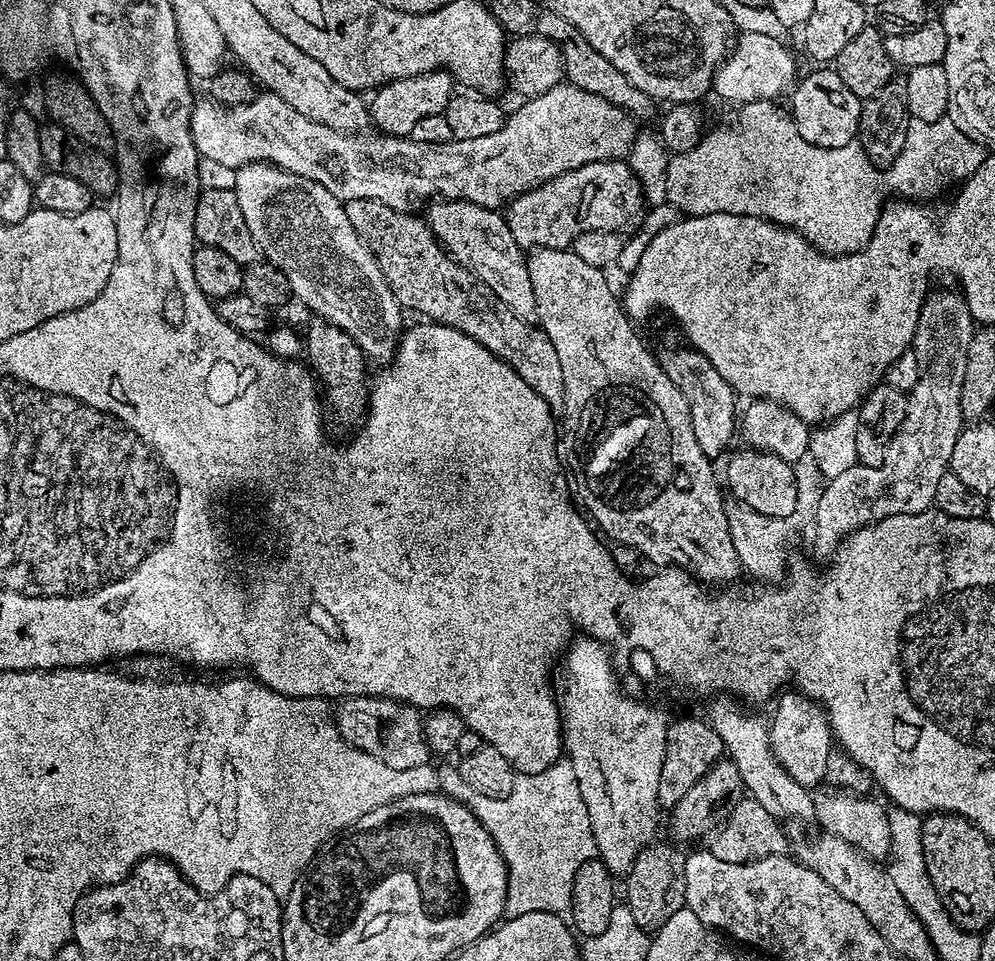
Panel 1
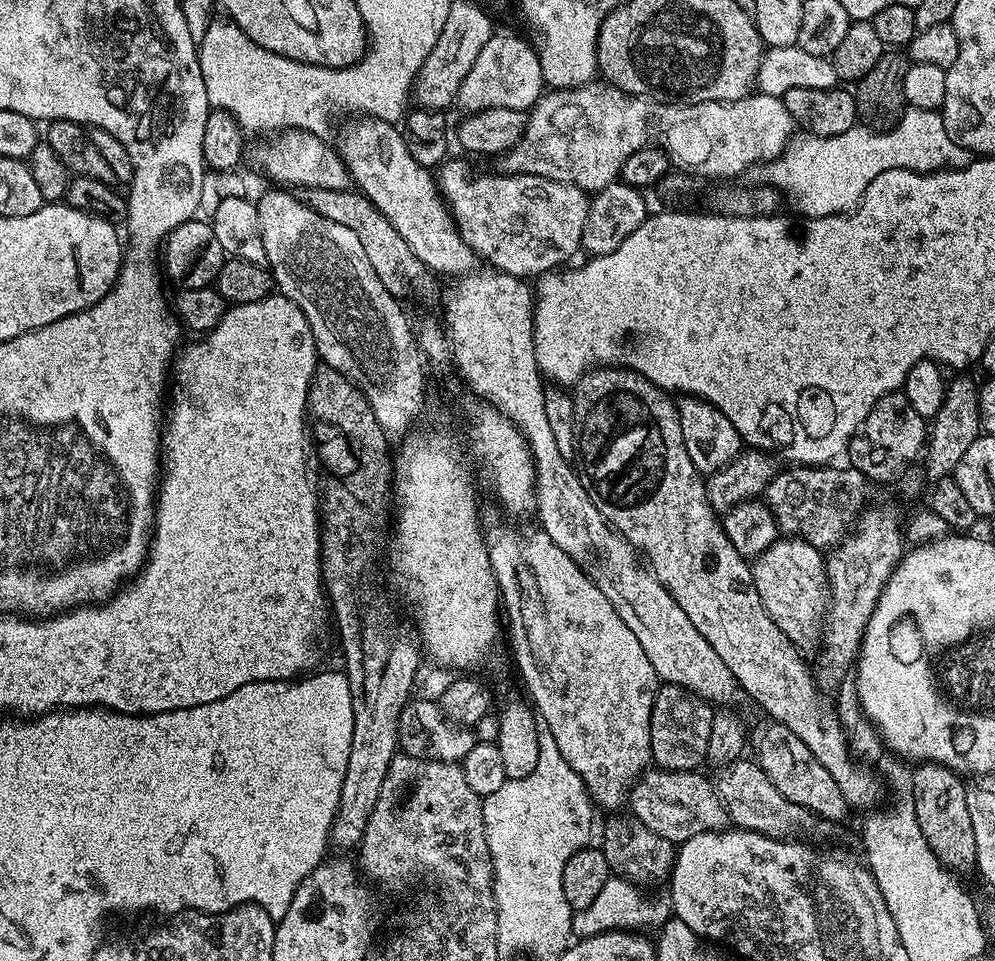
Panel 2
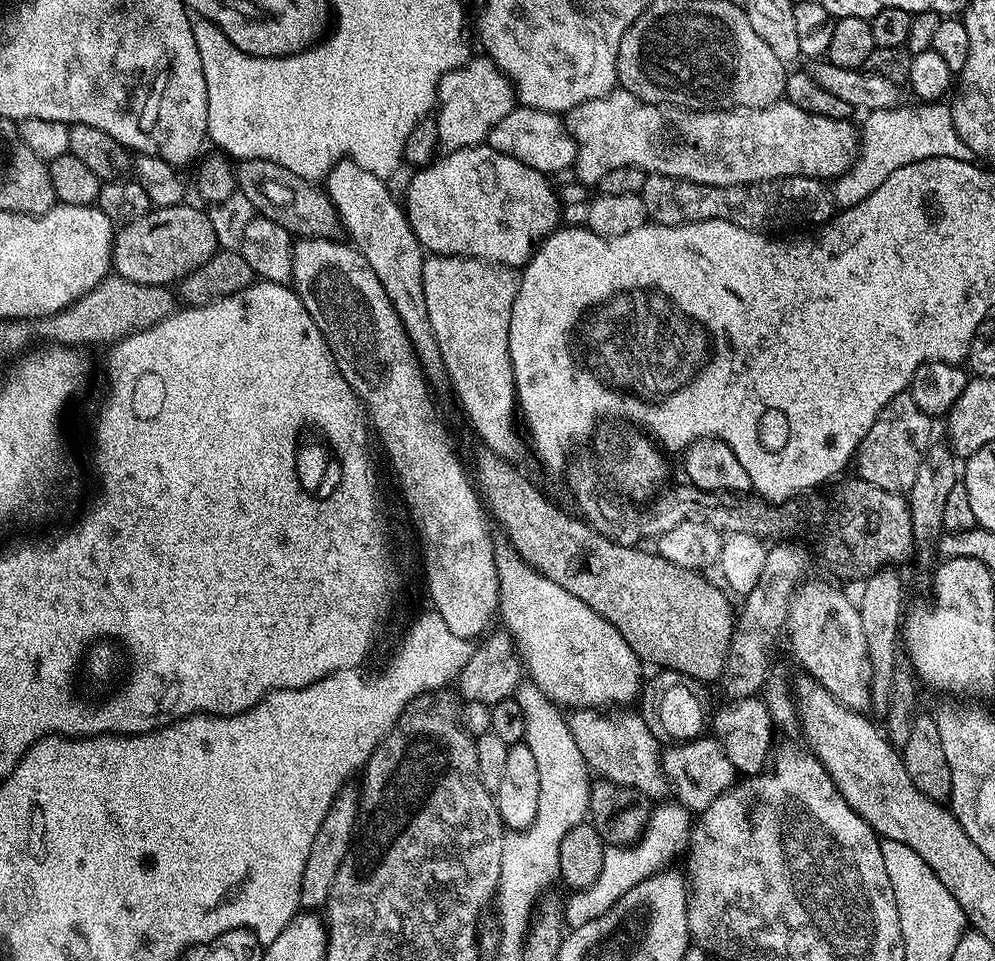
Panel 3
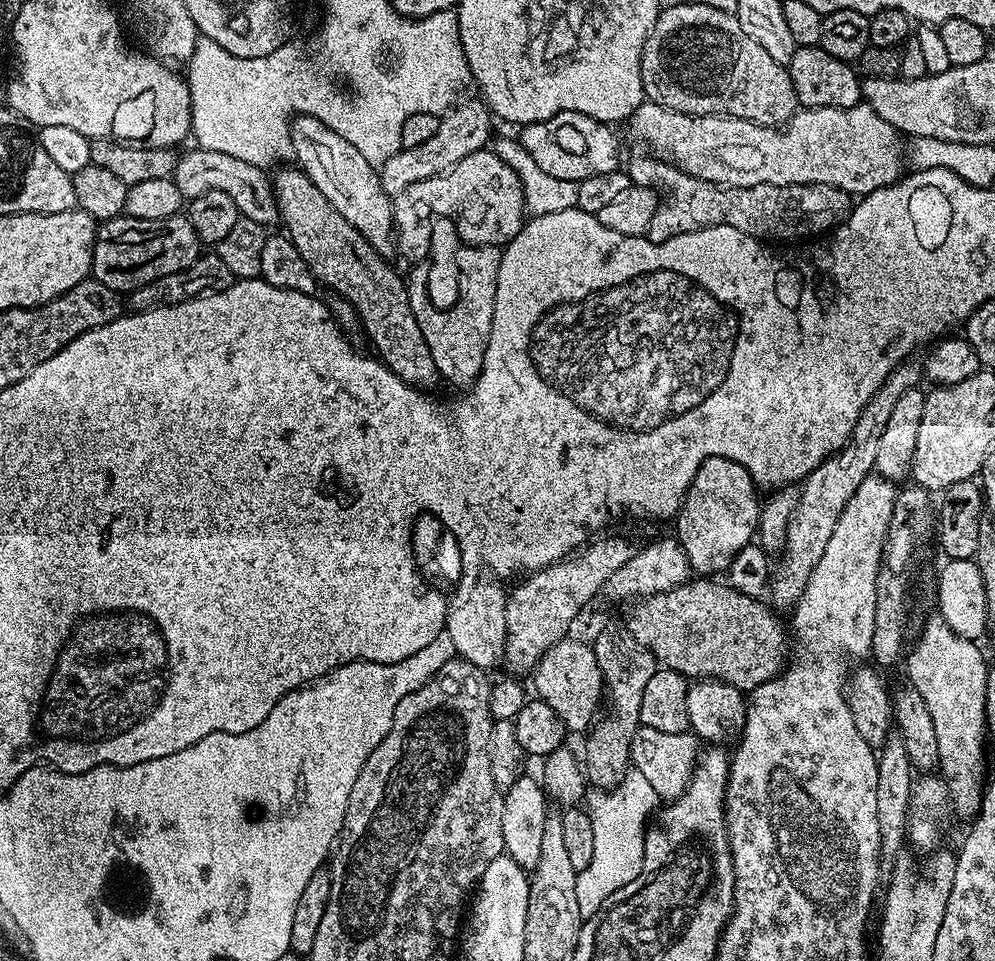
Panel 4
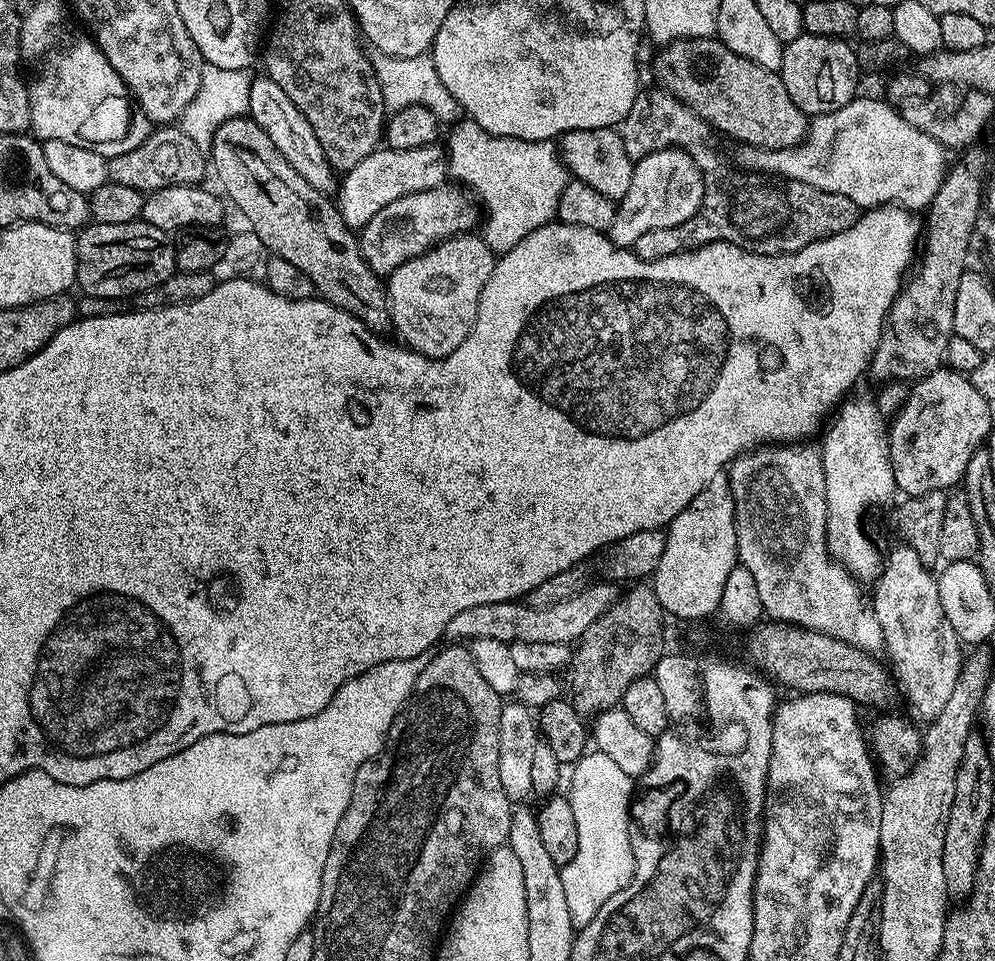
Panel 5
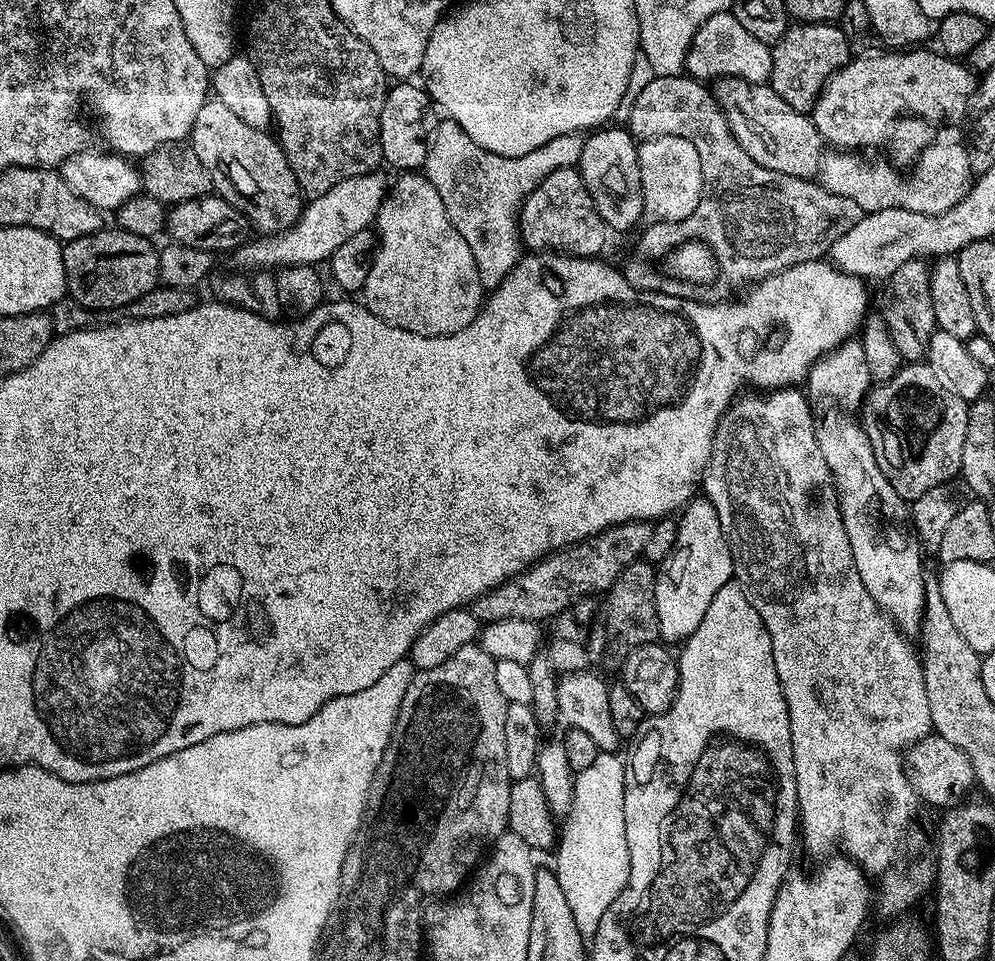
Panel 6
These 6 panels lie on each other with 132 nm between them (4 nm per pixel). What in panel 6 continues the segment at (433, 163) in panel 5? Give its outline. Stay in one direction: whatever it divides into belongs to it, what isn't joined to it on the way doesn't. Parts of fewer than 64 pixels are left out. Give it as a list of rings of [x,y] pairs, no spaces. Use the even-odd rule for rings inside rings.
[[[377,170],[348,178],[346,182],[338,182],[338,186],[326,190],[326,194],[311,197],[303,205],[300,219],[290,225],[284,232],[261,235],[256,238],[260,240],[253,239],[251,242],[242,244],[235,249],[234,257],[236,256],[237,266],[240,268],[253,267],[252,269],[256,270],[279,270],[290,266],[298,266],[299,264],[320,266],[323,260],[324,263],[331,261],[334,250],[338,250],[338,246],[342,246],[342,242],[346,242],[346,238],[354,238],[354,234],[365,231],[375,221],[378,210],[382,206],[390,187],[389,177],[384,177],[382,173],[383,171]]]

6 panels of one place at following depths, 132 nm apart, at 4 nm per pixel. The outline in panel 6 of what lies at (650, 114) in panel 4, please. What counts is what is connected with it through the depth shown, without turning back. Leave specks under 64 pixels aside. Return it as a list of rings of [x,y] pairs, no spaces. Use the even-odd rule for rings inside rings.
[[[933,142],[920,155],[920,159],[907,175],[897,171],[887,159],[880,160],[877,164],[867,164],[860,157],[863,155],[853,154],[848,150],[836,150],[821,160],[818,183],[830,194],[842,194],[842,198],[858,202],[864,212],[905,208],[918,214],[937,216],[958,206],[958,202],[968,195],[968,190],[974,183],[967,147],[963,143],[940,143]]]

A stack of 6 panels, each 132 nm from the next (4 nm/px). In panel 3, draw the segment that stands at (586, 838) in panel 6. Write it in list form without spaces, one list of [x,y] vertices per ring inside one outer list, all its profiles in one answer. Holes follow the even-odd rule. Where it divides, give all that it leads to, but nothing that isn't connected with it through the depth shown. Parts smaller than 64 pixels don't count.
[[[668,802],[657,803],[660,805],[651,809],[648,825],[635,844],[605,847],[598,878],[590,887],[573,891],[569,895],[572,897],[563,901],[564,923],[569,929],[586,926],[586,922],[594,922],[594,918],[606,914],[606,910],[610,910],[610,906],[614,906],[614,902],[626,894],[626,890],[634,890],[638,882],[661,871],[671,861],[668,860],[671,856],[676,856],[679,852],[681,855],[687,849],[694,827],[693,817],[679,802],[664,803]]]

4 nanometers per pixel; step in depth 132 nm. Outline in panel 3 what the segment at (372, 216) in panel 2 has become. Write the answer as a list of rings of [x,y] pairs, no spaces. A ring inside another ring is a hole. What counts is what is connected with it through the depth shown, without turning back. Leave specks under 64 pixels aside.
[[[242,160],[235,165],[235,169],[237,189],[250,198],[253,209],[291,232],[293,237],[330,240],[341,235],[340,216],[327,191],[319,183],[290,174],[290,170],[286,170],[286,166],[278,166],[278,162]]]

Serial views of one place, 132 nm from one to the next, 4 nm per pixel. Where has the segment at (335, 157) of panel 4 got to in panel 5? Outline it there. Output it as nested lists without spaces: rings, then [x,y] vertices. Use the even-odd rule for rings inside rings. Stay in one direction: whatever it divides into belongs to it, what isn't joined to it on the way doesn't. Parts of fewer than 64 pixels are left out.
[[[260,74],[260,77],[257,75],[252,81],[248,91],[247,115],[268,135],[270,142],[274,142],[282,158],[286,158],[286,162],[290,162],[290,166],[294,166],[294,170],[298,170],[298,174],[302,174],[302,178],[310,182],[310,186],[325,194],[331,193],[331,188],[333,191],[337,187],[334,169],[324,157],[324,151],[310,122],[306,122],[302,110],[298,110],[298,106],[290,102],[286,90],[282,90],[282,86],[278,86],[278,82],[274,82],[266,74]]]

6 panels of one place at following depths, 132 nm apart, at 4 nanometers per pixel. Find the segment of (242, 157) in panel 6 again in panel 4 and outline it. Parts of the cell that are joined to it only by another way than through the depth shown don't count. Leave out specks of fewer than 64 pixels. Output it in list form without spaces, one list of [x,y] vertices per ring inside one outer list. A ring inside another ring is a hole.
[[[299,167],[284,168],[274,176],[274,188],[276,184],[276,208],[280,211],[280,220],[284,223],[283,231],[288,241],[296,248],[302,256],[302,262],[312,271],[312,277],[316,279],[317,285],[333,288],[339,299],[345,300],[349,306],[356,311],[356,319],[359,327],[364,327],[364,336],[372,343],[372,348],[380,363],[385,364],[388,369],[402,382],[406,382],[409,388],[421,390],[432,390],[436,383],[441,383],[440,372],[434,366],[434,358],[430,358],[430,348],[426,346],[426,340],[422,338],[422,330],[418,326],[418,320],[412,309],[412,297],[409,285],[404,285],[404,280],[387,264],[385,257],[377,251],[330,202],[314,182]]]

